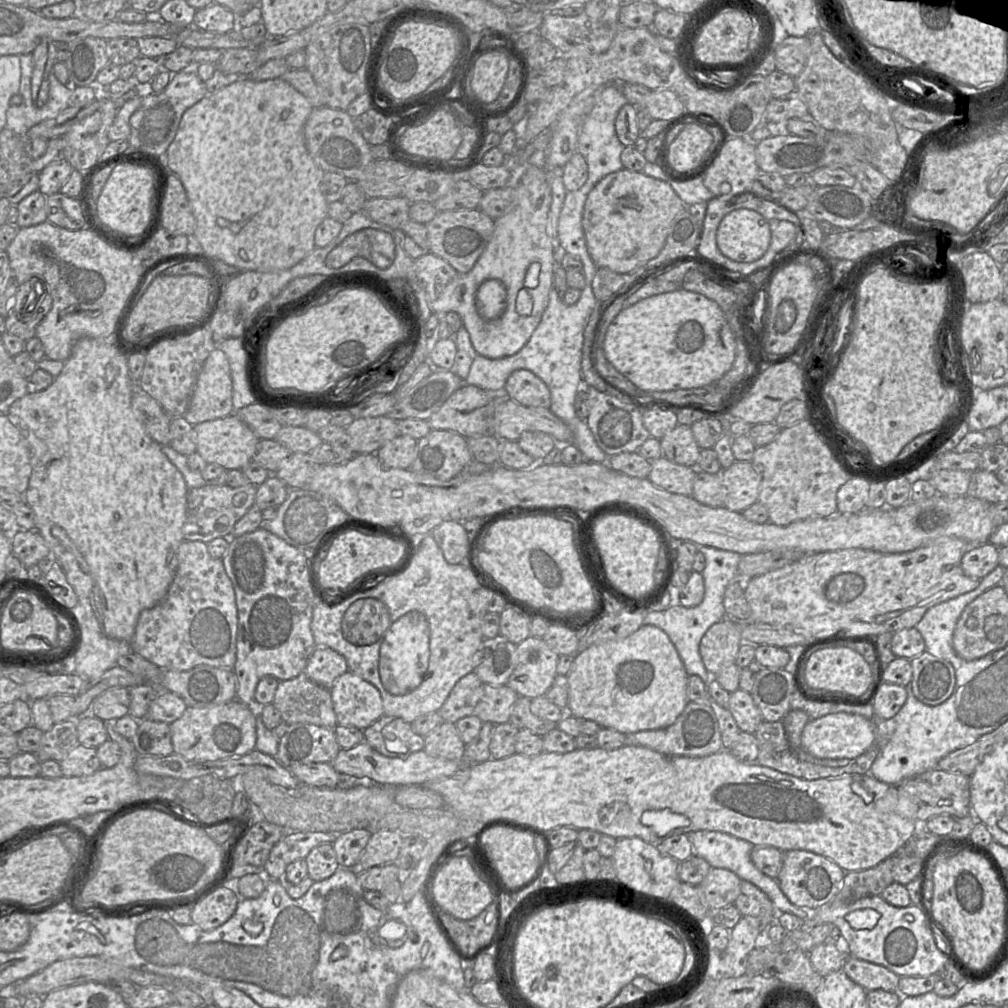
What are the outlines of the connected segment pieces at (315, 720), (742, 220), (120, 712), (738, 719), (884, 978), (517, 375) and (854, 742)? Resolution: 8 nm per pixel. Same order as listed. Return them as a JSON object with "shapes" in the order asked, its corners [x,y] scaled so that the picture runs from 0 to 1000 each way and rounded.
{"shapes":[[[[302,667],[291,674],[277,676],[270,698],[286,719],[306,717],[330,723],[335,719],[327,685],[310,676]]],[[[740,206],[722,211],[711,229],[712,246],[729,260],[742,261],[754,257],[761,250],[764,240],[763,219]]],[[[112,682],[93,693],[89,701],[89,707],[103,716],[113,716],[127,709],[128,699],[128,684]]],[[[734,683],[724,688],[722,703],[731,720],[737,726],[748,728],[753,718],[758,715],[745,688]]],[[[839,948],[835,962],[848,975],[859,983],[890,983],[893,968],[877,958]]],[[[525,367],[508,369],[503,375],[500,389],[501,394],[520,403],[545,405],[547,401],[545,385]]],[[[831,706],[801,716],[795,727],[797,742],[814,753],[848,753],[869,738],[869,724],[865,714],[854,709]]]]}

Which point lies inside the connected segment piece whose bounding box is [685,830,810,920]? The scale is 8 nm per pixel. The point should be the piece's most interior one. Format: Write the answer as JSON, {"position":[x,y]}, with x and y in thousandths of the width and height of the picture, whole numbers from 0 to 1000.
{"position":[715,843]}

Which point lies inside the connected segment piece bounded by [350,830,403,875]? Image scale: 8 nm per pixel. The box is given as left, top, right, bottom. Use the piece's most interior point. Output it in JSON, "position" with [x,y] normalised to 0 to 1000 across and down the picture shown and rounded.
{"position":[380,840]}

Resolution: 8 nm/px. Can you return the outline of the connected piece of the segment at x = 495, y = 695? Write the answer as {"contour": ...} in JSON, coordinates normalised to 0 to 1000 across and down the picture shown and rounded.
{"contour":[[[481,680],[479,689],[470,703],[479,717],[499,718],[506,714],[508,701],[515,689],[503,680]]]}

